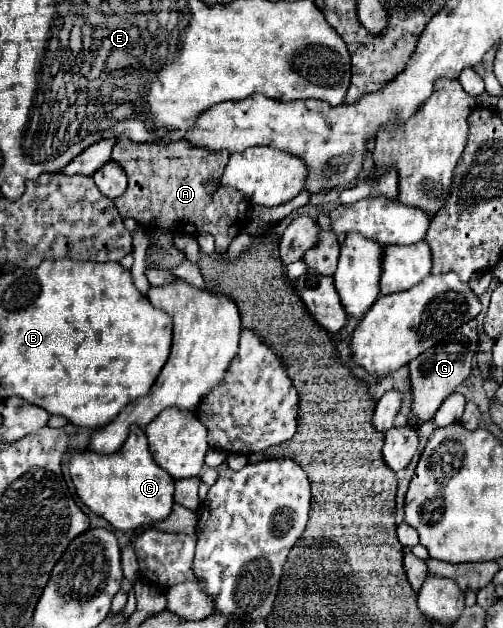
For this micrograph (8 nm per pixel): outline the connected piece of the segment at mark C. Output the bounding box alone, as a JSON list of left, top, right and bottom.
[70,427,174,531]

